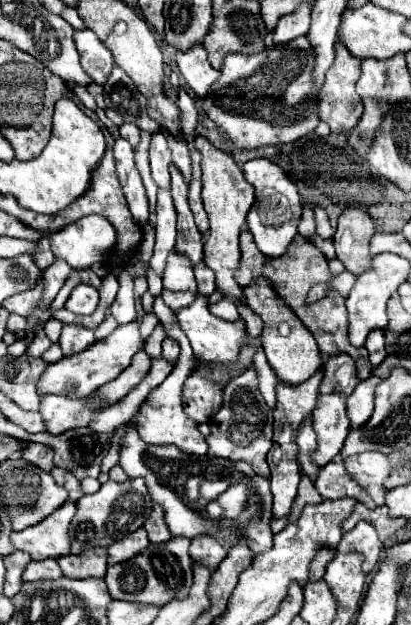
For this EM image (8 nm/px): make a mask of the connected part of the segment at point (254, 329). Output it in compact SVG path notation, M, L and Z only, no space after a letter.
M236 305L236 307L240 311L240 315L242 315L242 319L246 321L246 333L250 337L260 337L260 333L262 333L262 319L258 319L258 315L252 313L248 305Z

